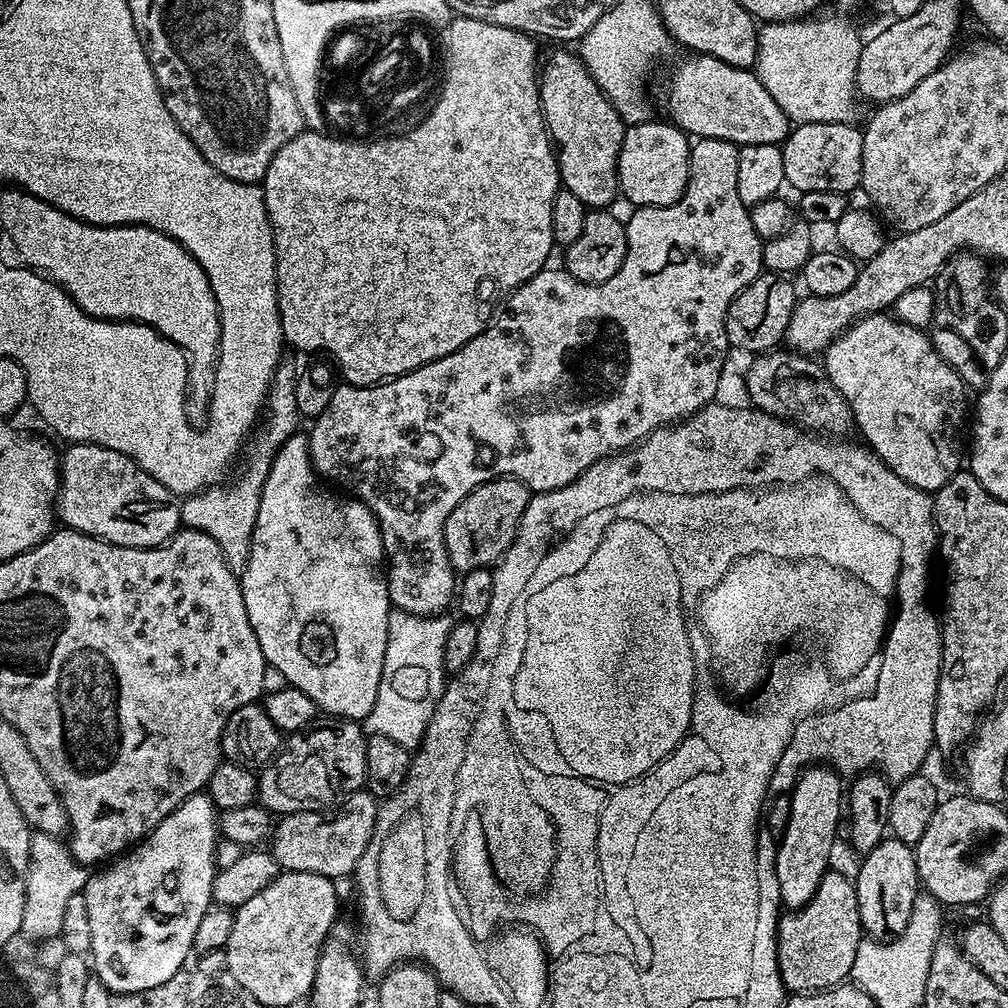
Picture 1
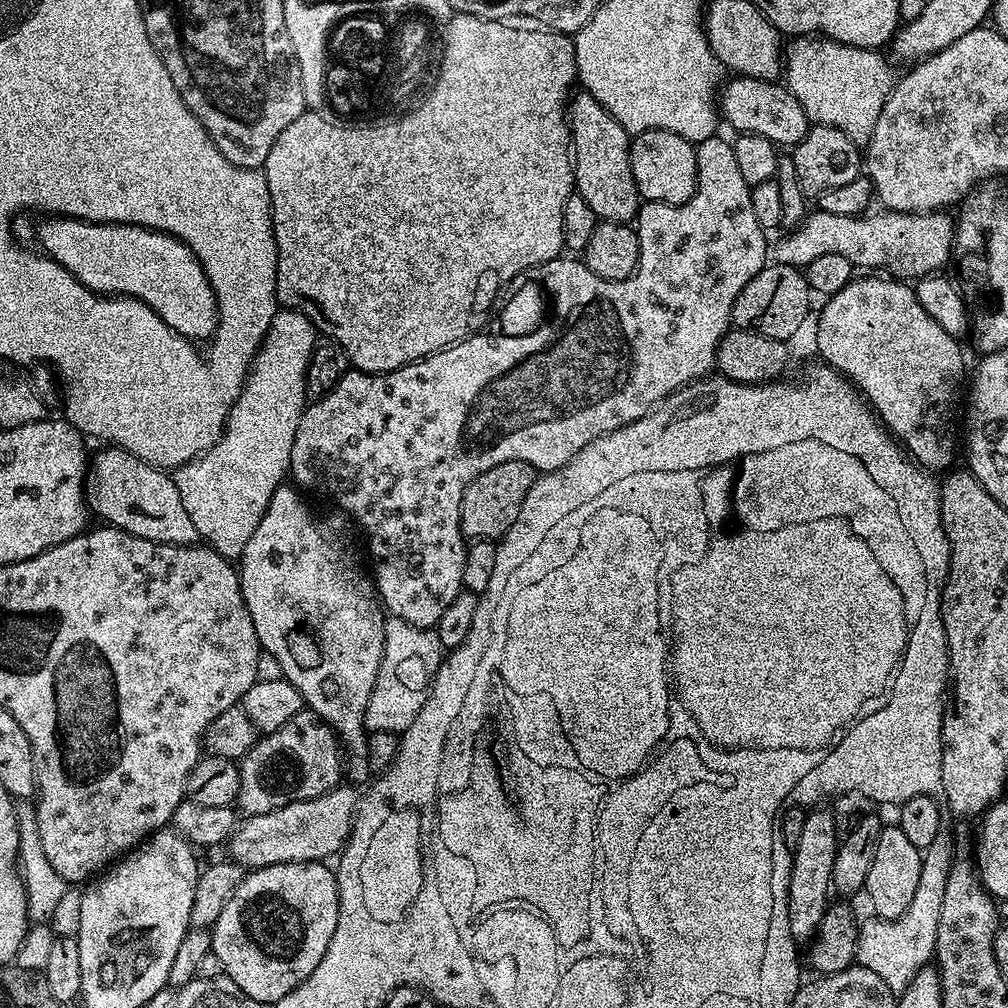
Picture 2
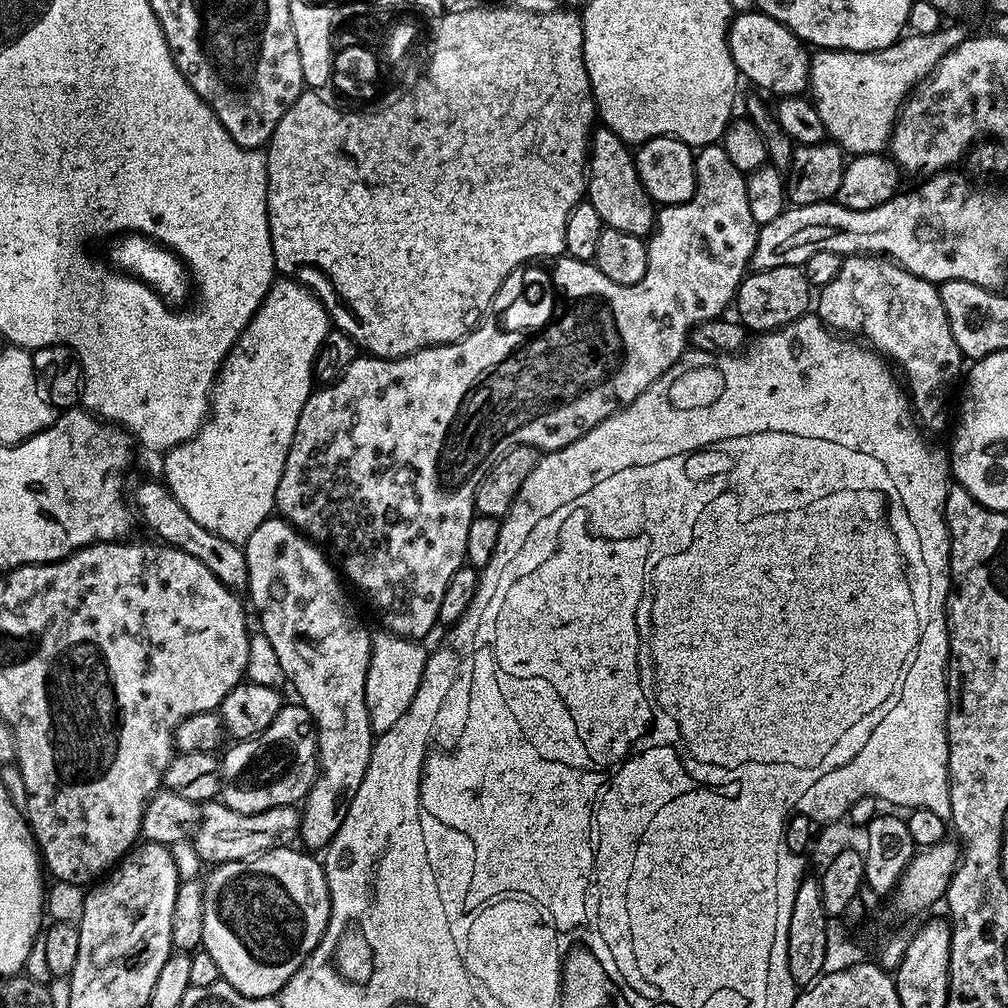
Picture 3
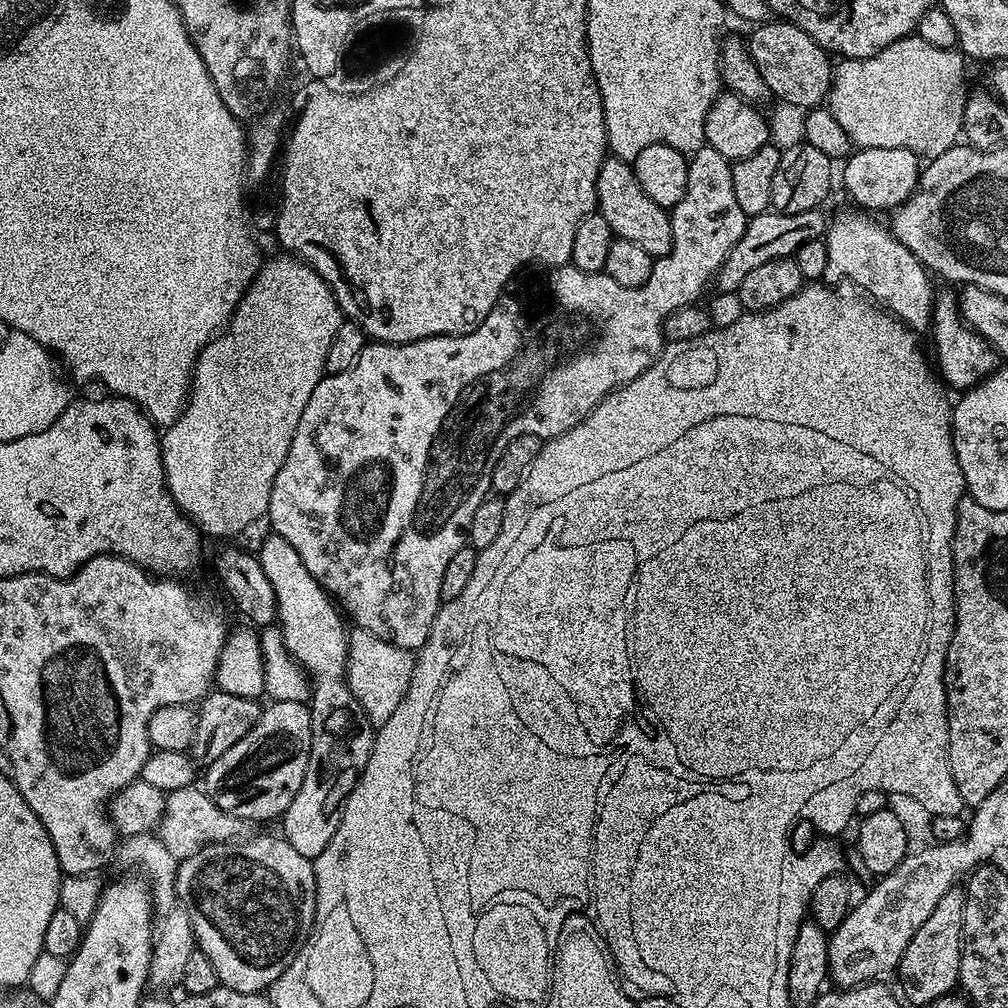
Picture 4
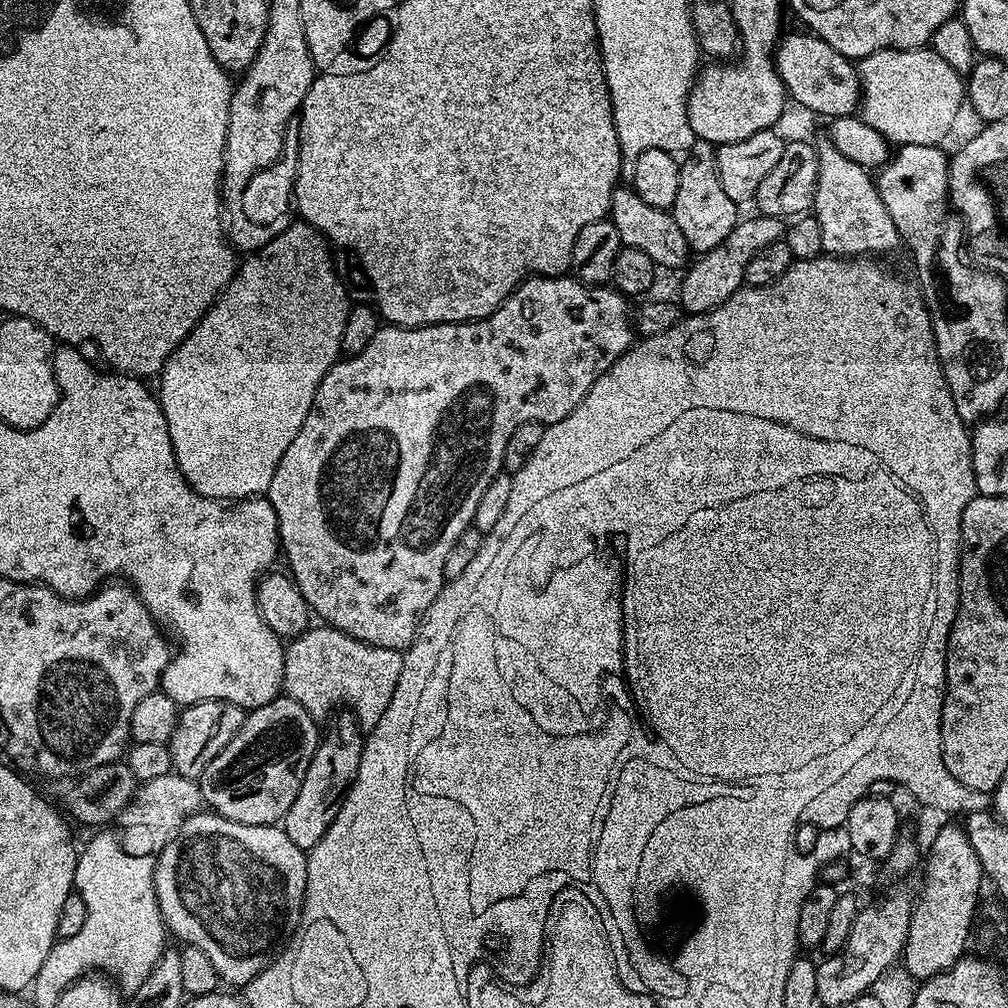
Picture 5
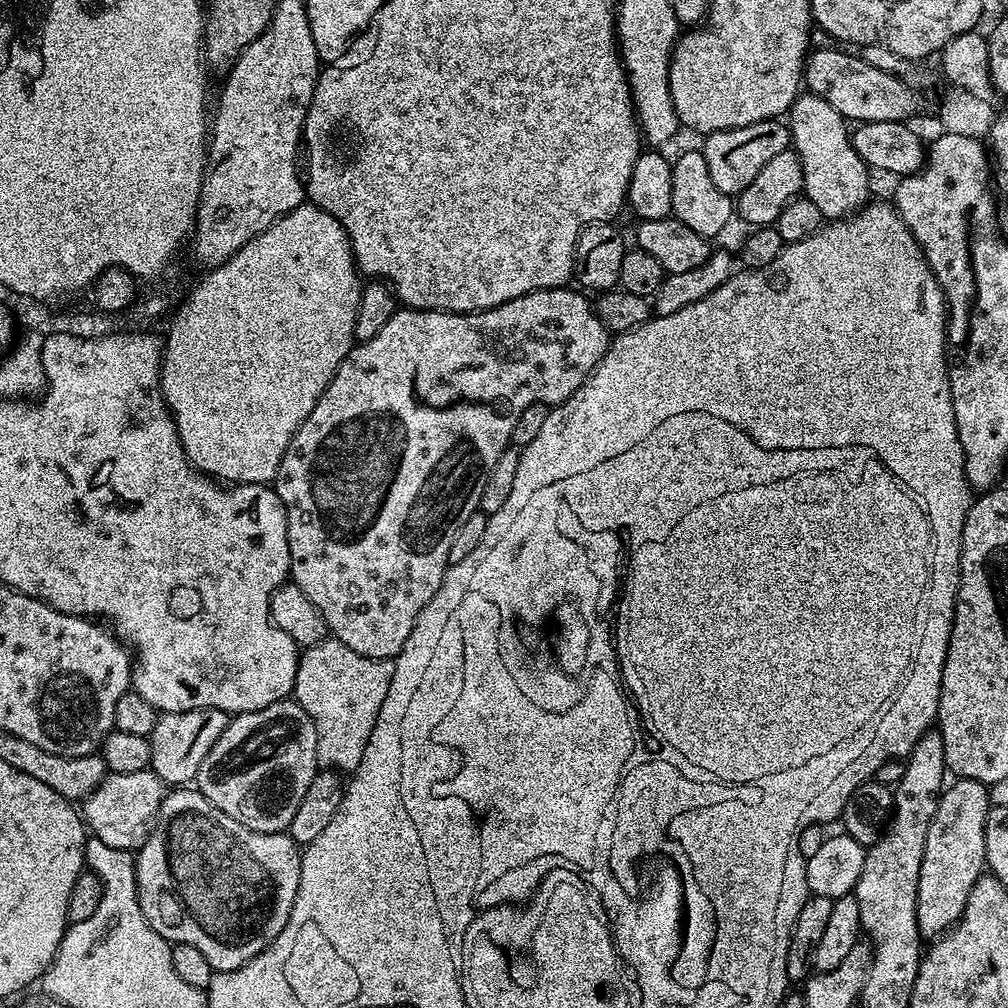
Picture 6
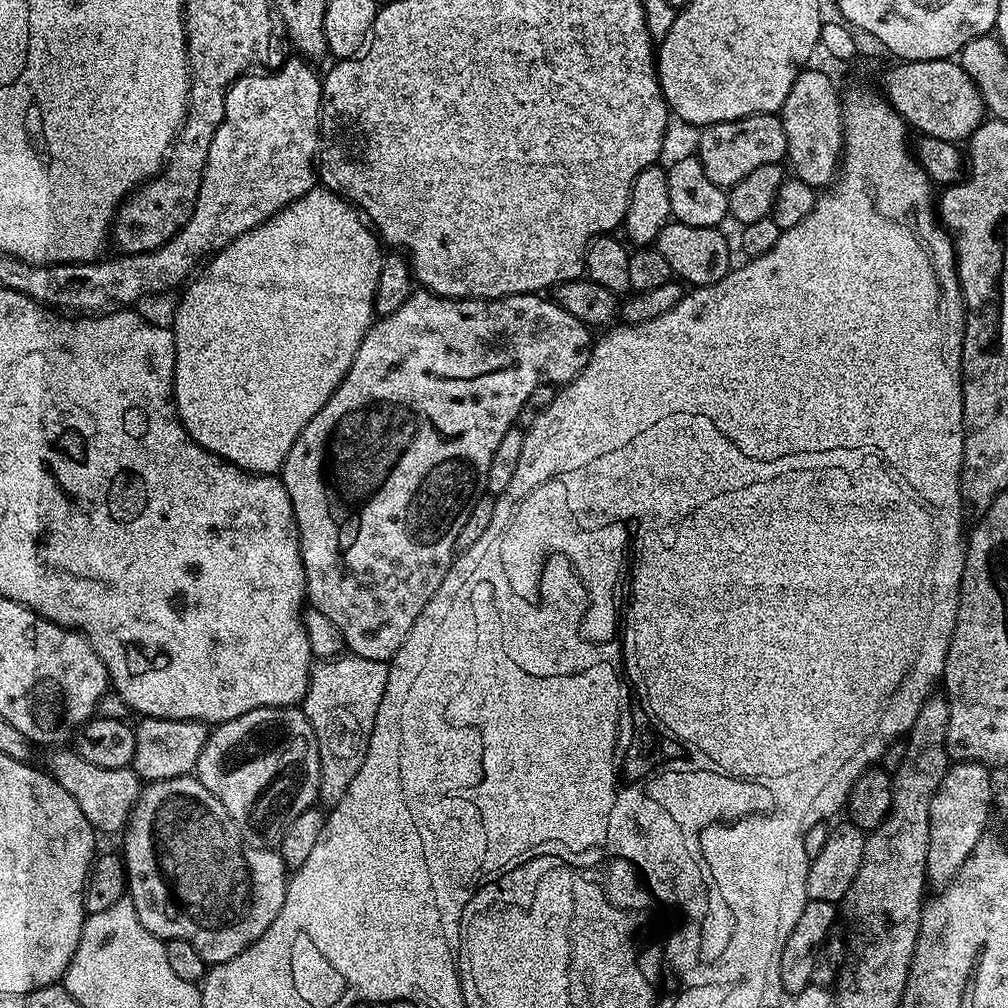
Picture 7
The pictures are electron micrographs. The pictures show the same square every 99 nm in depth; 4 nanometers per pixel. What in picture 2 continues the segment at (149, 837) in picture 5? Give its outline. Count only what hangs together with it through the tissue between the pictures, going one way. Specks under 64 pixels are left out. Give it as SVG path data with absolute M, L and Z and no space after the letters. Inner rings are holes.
M337 786L323 796L290 802L273 812L248 816L227 841L227 855L245 869L265 868L275 864L301 864L307 860L327 861L343 849L352 832L358 807L358 792Z

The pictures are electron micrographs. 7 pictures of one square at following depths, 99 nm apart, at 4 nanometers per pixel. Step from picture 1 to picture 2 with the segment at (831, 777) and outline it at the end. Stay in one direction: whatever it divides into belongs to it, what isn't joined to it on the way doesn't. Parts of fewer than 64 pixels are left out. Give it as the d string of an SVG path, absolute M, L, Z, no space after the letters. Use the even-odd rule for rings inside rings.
M817 807L808 812L812 812L808 817L803 817L804 825L801 826L800 833L796 836L796 849L793 847L790 852L792 869L788 887L788 929L792 939L797 942L811 941L830 903L838 835L836 836L835 818L824 808L827 807Z

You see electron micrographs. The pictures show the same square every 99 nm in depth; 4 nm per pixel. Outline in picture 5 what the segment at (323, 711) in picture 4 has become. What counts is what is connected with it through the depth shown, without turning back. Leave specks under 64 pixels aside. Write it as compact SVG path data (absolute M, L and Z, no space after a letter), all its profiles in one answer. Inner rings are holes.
M337 711L327 721L326 727L323 729L320 743L316 746L314 758L310 758L310 766L306 766L306 778L302 778L298 798L290 802L290 810L282 821L283 830L290 842L305 850L311 850L326 834L326 830L330 830L340 803L347 797L348 789L355 785L358 762L364 753L366 736L351 712Z

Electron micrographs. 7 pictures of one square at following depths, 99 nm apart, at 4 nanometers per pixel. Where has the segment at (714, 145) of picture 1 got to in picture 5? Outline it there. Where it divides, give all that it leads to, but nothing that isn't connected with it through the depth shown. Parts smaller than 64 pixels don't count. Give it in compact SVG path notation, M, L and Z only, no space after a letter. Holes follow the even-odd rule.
M697 140L680 160L678 195L674 197L670 211L682 234L686 234L689 249L696 254L714 250L714 246L718 246L718 242L722 242L722 238L734 230L738 206L730 202L730 197L722 190L722 182L718 182L716 148L713 145ZM568 274L529 276L486 318L467 320L461 324L427 324L421 328L384 324L362 354L337 360L326 378L322 378L310 406L310 414L306 414L302 430L294 434L294 442L286 446L286 454L282 454L282 462L278 462L278 470L274 470L274 478L270 478L266 493L266 498L274 506L282 556L288 559L287 571L309 609L315 615L317 612L327 627L337 628L370 646L382 646L386 650L400 652L411 646L434 598L438 598L445 586L444 567L450 546L458 542L458 534L462 534L462 530L470 527L474 506L478 506L478 498L482 498L486 486L501 475L510 434L526 422L547 426L566 418L566 414L570 414L570 410L586 398L592 383L632 347L634 324L630 319L630 304L628 308L627 303L629 301L611 286L584 284Z

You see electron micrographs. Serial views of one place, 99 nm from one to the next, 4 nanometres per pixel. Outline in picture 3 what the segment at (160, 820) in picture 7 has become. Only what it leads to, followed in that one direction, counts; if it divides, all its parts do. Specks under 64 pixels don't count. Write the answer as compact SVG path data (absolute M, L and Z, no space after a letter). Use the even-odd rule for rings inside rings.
M281 846L251 860L215 865L209 871L212 873L203 877L202 948L214 958L221 981L234 986L238 994L250 998L275 997L318 946L330 918L330 890L323 863L312 856L315 855L296 846Z

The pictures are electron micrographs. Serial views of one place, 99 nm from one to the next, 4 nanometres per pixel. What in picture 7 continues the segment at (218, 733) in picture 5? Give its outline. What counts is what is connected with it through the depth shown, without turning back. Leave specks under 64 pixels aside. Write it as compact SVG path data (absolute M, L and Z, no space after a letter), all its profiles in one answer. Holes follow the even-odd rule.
M145 716L135 725L134 758L130 765L141 781L151 782L189 775L208 741L209 725L203 720L171 720Z

